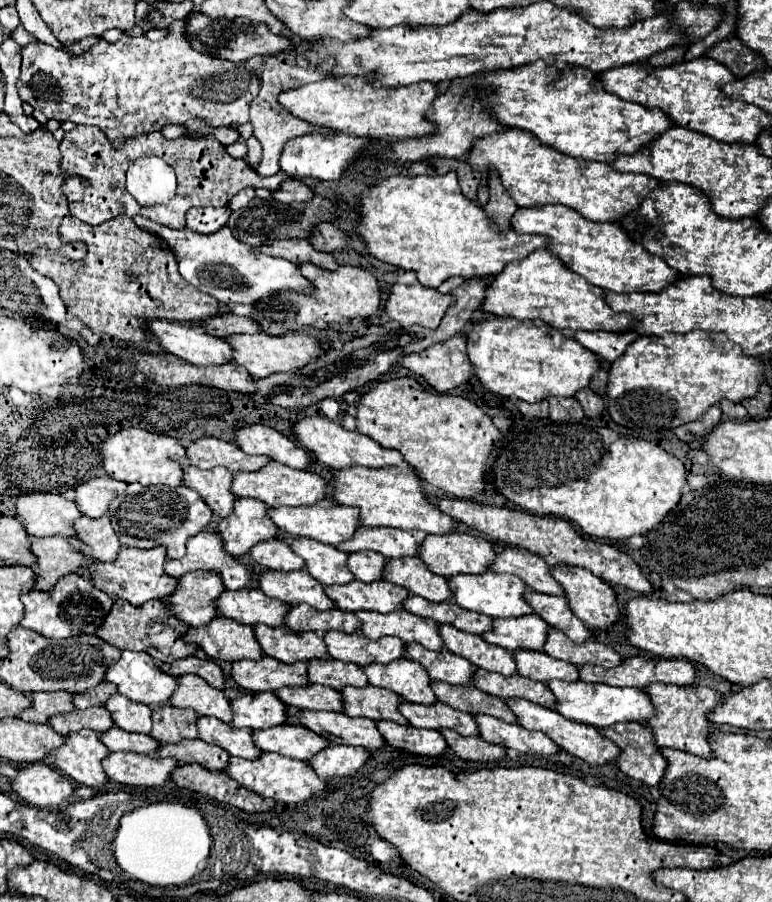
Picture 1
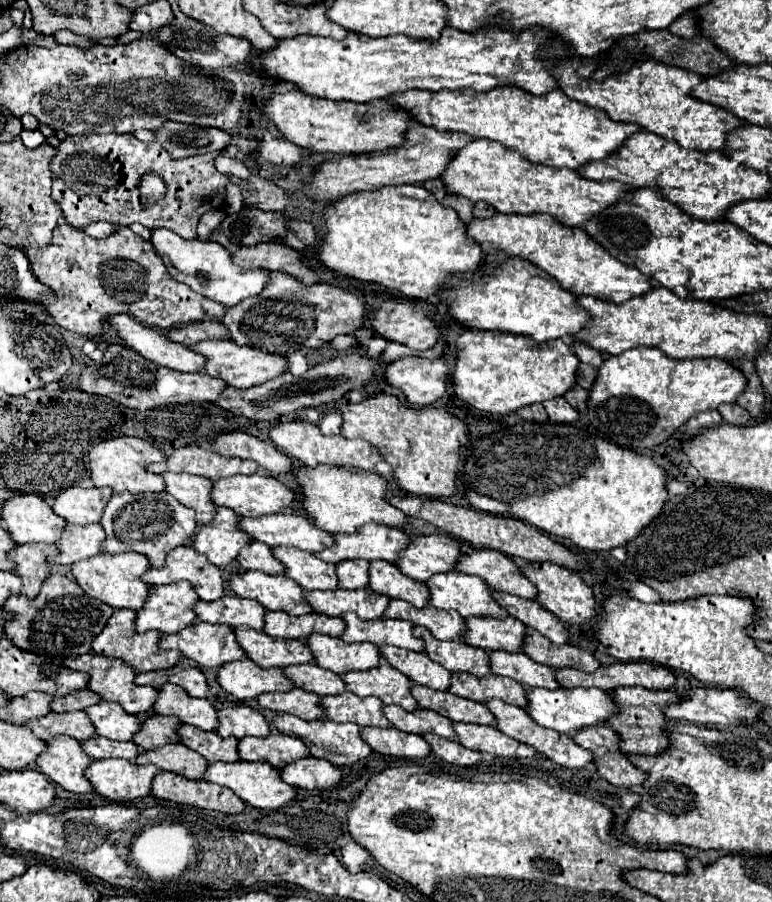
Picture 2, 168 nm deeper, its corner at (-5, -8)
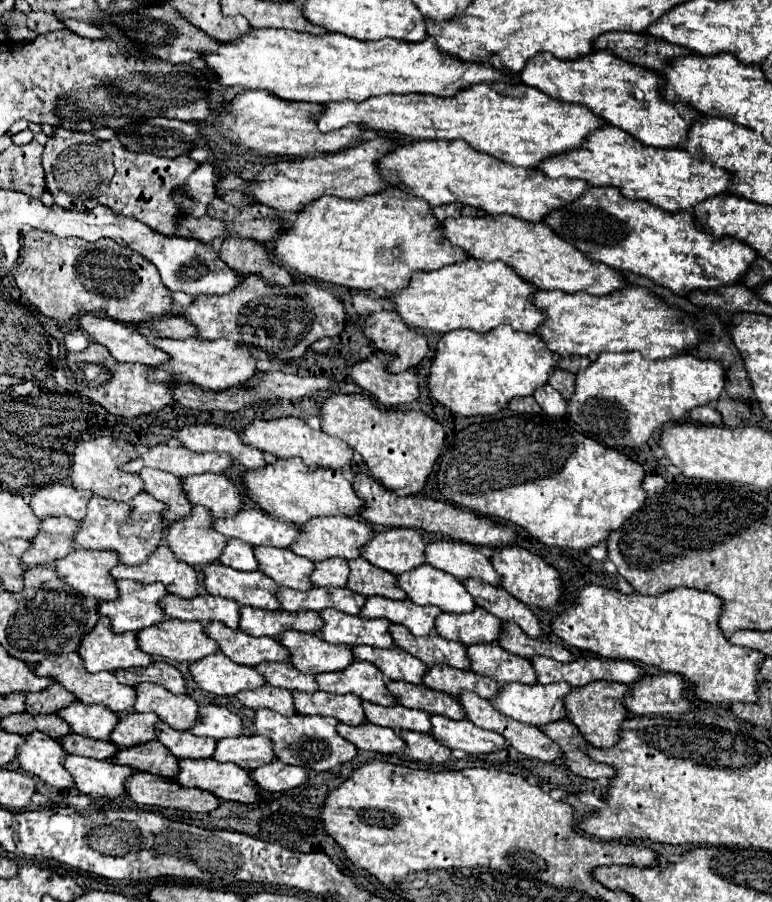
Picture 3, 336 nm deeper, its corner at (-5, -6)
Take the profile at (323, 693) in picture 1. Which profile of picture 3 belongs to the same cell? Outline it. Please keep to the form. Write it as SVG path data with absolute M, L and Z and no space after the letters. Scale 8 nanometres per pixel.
M262 686L262 688L256 688L256 690L246 690L246 692L240 692L236 696L244 706L252 708L252 710L258 710L258 708L270 708L270 710L276 710L284 716L294 716L296 714L296 708L294 708L294 696L292 696L292 690L286 690L286 688L276 688L276 686Z

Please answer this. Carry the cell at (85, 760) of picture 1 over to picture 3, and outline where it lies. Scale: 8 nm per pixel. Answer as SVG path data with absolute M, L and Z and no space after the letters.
M32 732L26 736L26 744L18 748L20 768L58 790L74 786L70 772L64 768L64 758L66 750L62 748L60 740L42 732Z

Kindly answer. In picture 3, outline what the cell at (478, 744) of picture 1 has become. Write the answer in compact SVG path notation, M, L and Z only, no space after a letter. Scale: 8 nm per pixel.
M402 730L400 736L406 742L406 754L412 760L420 760L426 764L442 764L446 760L450 760L452 750L444 748L442 744L438 744L438 740L430 738L428 734L422 732L412 732L412 730Z

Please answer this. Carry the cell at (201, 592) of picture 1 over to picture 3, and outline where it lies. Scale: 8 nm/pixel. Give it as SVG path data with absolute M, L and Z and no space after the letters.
M118 580L120 598L100 602L98 610L112 620L112 630L118 634L150 628L166 620L160 600L168 596L164 584L140 584L132 580Z

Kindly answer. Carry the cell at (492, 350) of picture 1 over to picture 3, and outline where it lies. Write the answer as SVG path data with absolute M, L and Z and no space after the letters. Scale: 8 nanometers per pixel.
M498 326L486 334L474 330L454 330L440 338L438 350L430 368L430 394L462 416L486 416L496 414L508 406L512 398L532 396L538 388L546 386L550 376L554 374L558 354L546 348L546 342L536 334L516 332L510 326Z

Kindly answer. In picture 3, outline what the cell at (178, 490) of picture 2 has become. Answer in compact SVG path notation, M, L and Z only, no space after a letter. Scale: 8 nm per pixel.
M142 468L138 474L146 482L146 492L170 506L170 512L166 512L166 520L176 522L190 516L192 502L184 492L182 478L172 476L170 472L160 472L156 468Z

